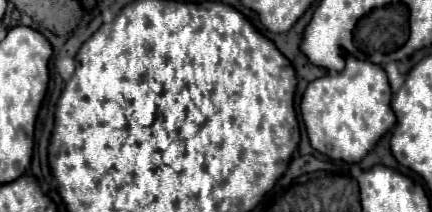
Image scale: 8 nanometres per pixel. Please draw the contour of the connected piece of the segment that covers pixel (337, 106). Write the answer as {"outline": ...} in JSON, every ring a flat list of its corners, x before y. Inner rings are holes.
{"outline":[[349,58,337,74,327,74,313,80,301,98,301,118,311,146,333,160,361,162,373,150,377,140,395,124,395,114,389,106,391,88,383,68]]}

